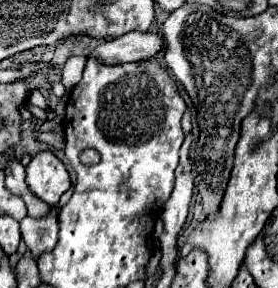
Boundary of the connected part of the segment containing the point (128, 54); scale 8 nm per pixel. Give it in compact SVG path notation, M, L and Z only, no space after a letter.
M125 33L121 37L103 41L93 49L93 57L103 61L105 65L115 63L129 63L129 61L143 61L151 59L159 49L163 47L163 41L155 33Z

